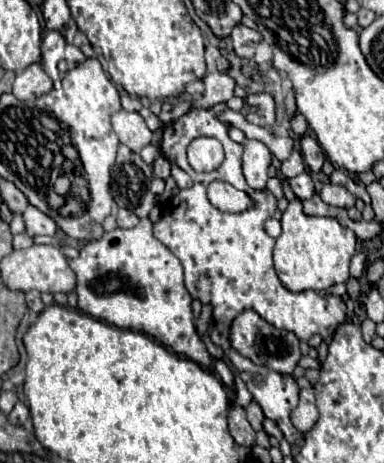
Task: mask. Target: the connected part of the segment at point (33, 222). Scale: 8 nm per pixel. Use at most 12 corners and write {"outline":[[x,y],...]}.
{"outline":[[31,204],[23,212],[29,236],[53,236],[57,224]]}

